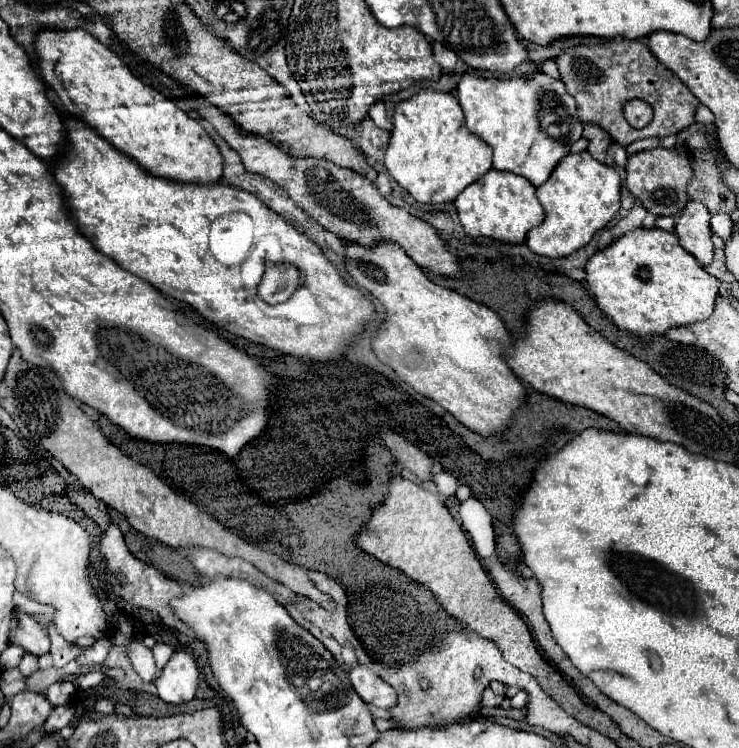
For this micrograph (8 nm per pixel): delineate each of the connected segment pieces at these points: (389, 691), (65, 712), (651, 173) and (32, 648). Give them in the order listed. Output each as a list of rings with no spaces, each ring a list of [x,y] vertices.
[[[360,662],[348,670],[350,682],[358,696],[366,704],[374,704],[378,708],[392,708],[396,704],[396,690],[378,678],[368,666],[362,666]]]
[[[56,706],[52,710],[52,714],[44,722],[46,732],[58,732],[60,728],[68,726],[68,722],[72,720],[72,716],[74,716],[74,708],[70,708],[70,706]]]
[[[654,148],[636,152],[626,162],[626,186],[628,190],[642,202],[642,206],[656,216],[678,216],[682,208],[688,204],[686,186],[694,170],[690,168],[690,158],[686,152],[676,148]]]
[[[14,610],[10,618],[10,644],[24,648],[36,656],[46,654],[50,650],[50,636],[48,628],[38,622],[32,614],[26,614],[22,610]]]

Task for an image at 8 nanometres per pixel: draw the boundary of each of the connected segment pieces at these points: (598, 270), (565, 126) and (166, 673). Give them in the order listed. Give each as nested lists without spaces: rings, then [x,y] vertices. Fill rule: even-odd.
[[[636,228],[620,236],[610,246],[596,252],[586,264],[586,284],[594,294],[598,308],[614,322],[620,330],[634,332],[638,336],[664,334],[668,328],[686,326],[698,320],[706,320],[714,310],[718,296],[718,280],[696,262],[680,244],[678,236],[662,228]]]
[[[540,70],[528,74],[528,78],[518,76],[504,80],[480,80],[472,74],[462,74],[456,96],[464,110],[468,130],[492,146],[494,168],[520,174],[534,186],[546,182],[554,166],[582,136],[576,102],[566,92],[564,82]]]
[[[182,650],[174,652],[152,684],[156,686],[158,696],[164,702],[170,704],[190,702],[196,694],[198,684],[198,670],[194,658]]]

